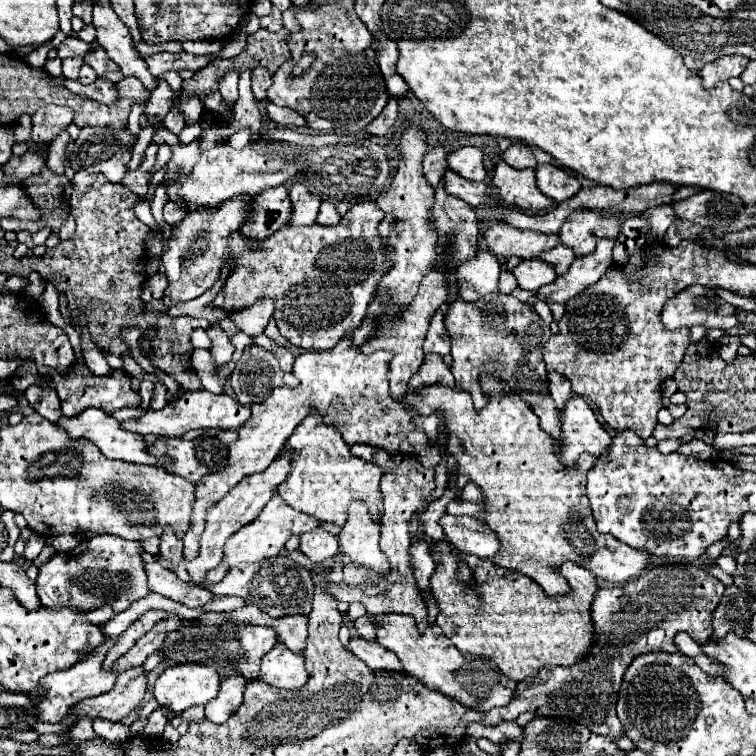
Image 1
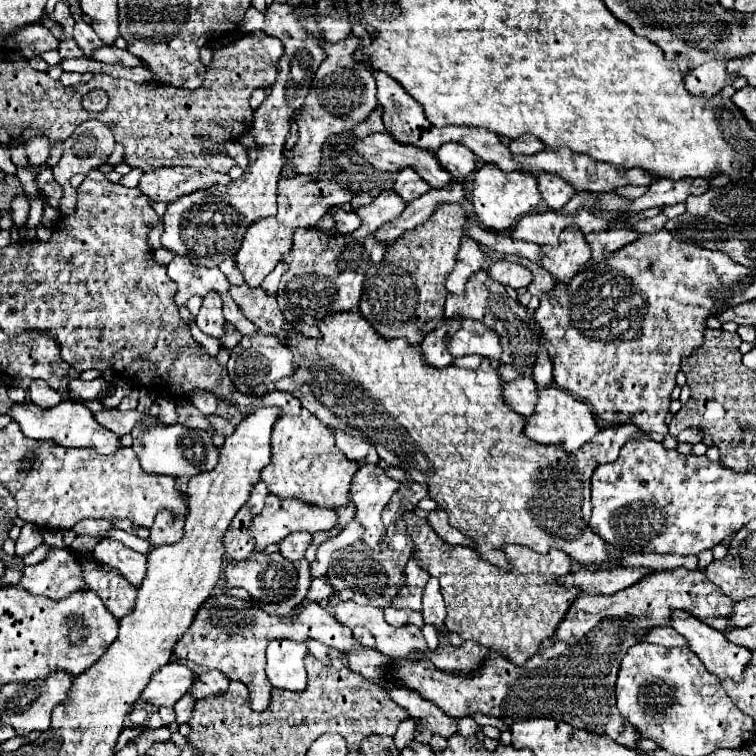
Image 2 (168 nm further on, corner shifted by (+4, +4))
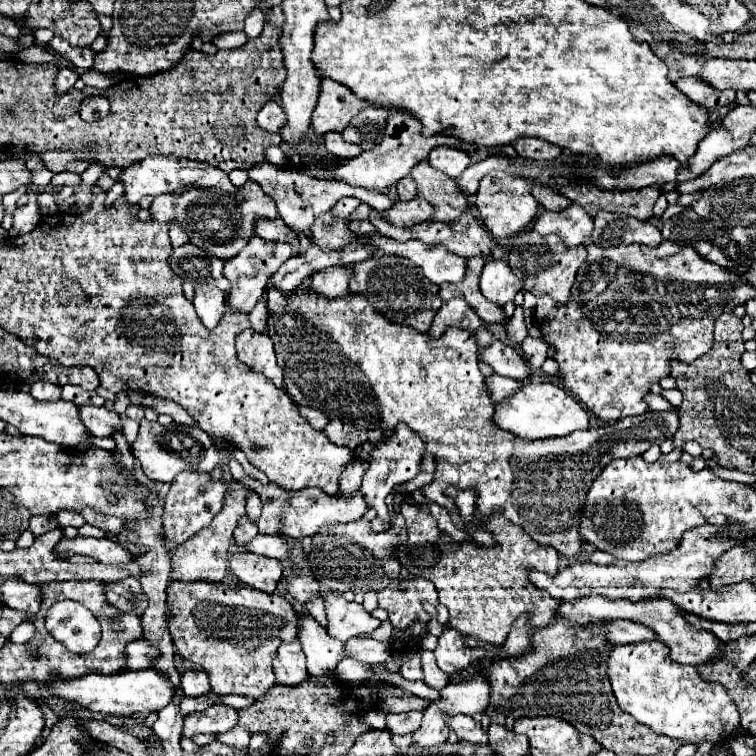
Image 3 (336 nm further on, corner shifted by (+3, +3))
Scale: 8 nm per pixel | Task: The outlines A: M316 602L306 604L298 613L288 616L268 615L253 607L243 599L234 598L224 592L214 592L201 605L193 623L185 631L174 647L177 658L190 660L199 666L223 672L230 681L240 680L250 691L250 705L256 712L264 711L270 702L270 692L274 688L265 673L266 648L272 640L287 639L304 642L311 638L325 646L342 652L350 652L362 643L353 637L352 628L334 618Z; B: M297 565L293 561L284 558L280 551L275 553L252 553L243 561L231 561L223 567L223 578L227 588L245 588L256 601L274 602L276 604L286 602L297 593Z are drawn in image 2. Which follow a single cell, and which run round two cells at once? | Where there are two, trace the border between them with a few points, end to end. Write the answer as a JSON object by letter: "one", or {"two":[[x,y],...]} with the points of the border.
{"A":"one","B":"one"}

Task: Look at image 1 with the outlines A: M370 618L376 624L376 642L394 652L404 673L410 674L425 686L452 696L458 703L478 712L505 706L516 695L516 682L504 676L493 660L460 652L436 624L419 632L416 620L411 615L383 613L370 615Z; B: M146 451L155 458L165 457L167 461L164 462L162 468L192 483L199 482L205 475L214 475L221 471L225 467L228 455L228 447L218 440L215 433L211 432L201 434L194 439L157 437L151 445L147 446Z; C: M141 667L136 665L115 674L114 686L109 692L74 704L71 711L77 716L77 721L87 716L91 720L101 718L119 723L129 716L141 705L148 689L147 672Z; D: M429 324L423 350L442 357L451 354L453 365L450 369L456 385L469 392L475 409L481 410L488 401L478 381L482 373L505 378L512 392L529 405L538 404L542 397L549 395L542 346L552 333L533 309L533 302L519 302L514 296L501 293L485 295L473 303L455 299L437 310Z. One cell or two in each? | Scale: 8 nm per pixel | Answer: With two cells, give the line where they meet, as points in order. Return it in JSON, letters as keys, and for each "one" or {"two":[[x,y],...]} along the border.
{"A":"one","B":"one","C":"one","D":{"two":[[442,309],[443,322],[451,338],[450,352]]}}

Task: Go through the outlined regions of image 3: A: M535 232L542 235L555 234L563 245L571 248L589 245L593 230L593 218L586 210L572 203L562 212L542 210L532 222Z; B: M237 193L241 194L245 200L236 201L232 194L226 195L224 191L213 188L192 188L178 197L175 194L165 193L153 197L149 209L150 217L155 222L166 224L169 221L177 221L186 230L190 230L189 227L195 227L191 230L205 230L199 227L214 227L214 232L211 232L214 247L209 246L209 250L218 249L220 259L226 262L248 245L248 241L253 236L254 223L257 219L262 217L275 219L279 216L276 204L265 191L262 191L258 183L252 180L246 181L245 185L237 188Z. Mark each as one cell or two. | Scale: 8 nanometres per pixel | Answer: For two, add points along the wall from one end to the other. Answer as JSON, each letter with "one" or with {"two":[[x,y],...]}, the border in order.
{"A":"one","B":"one"}

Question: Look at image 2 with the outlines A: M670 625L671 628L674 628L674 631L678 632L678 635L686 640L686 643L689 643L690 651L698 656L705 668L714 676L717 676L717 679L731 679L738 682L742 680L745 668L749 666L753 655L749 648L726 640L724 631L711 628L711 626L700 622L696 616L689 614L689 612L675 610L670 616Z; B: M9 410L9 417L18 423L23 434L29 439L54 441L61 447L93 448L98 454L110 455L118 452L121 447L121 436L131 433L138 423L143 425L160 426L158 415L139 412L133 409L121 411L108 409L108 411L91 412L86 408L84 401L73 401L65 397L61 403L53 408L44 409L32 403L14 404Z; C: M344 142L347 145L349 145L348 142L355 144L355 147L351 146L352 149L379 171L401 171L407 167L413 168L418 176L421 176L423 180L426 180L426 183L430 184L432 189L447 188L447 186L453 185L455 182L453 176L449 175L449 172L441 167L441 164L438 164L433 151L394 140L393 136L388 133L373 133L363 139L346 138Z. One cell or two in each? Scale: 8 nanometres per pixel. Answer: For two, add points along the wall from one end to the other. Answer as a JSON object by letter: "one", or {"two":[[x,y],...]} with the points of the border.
{"A":"one","B":{"two":[[94,413],[94,417],[102,426],[107,427],[120,436]]},"C":"one"}

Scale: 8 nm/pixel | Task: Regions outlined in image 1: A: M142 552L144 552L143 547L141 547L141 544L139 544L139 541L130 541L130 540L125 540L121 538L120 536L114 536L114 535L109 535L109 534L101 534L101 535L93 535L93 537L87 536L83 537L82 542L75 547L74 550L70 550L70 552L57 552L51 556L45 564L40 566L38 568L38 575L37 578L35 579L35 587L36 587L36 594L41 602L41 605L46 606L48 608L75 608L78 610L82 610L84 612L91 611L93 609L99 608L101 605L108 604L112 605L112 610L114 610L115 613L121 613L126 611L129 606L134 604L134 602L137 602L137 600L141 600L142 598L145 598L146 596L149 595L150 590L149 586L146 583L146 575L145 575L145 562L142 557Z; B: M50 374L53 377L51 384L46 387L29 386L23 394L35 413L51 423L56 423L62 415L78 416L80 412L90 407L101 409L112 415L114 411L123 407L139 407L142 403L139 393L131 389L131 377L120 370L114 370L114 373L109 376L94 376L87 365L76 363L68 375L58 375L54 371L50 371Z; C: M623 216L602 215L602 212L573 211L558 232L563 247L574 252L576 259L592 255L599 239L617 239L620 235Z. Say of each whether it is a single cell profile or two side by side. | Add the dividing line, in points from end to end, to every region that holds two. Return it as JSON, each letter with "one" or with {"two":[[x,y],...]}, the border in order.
{"A":"one","B":{"two":[[51,384],[58,396],[62,414]]},"C":"one"}

